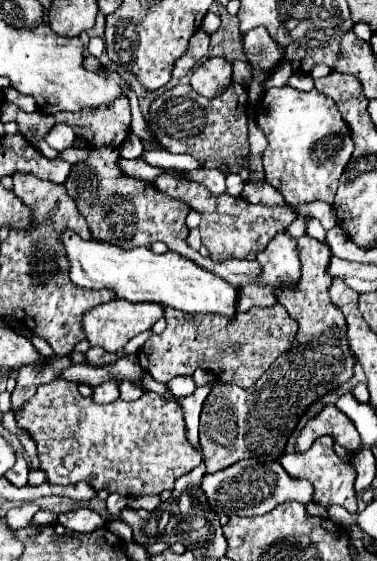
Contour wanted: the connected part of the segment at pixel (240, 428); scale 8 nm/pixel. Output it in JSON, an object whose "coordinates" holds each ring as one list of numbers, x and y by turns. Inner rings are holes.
{"coordinates":[[302,235,297,246,301,261,300,281,294,289,278,291,278,303,284,305,300,325,296,341,290,351,270,365,254,387,242,389,226,383,216,383,212,387,200,415,200,449,206,473,216,473,250,457,276,461,306,407,352,377,354,353,348,347,346,321,328,297,328,287,332,283,332,277,326,275,330,247,326,241,318,241,310,235]]}

